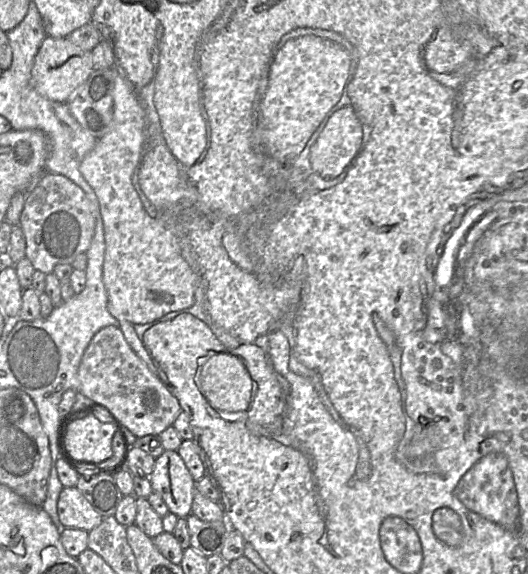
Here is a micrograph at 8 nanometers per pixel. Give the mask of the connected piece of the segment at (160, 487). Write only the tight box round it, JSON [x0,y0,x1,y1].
[149,450,196,518]

